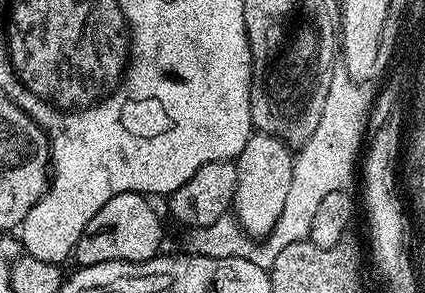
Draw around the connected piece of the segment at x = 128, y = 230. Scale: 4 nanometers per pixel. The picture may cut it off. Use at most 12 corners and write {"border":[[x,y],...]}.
{"border":[[114,195],[85,225],[79,267],[160,254],[152,200]]}

